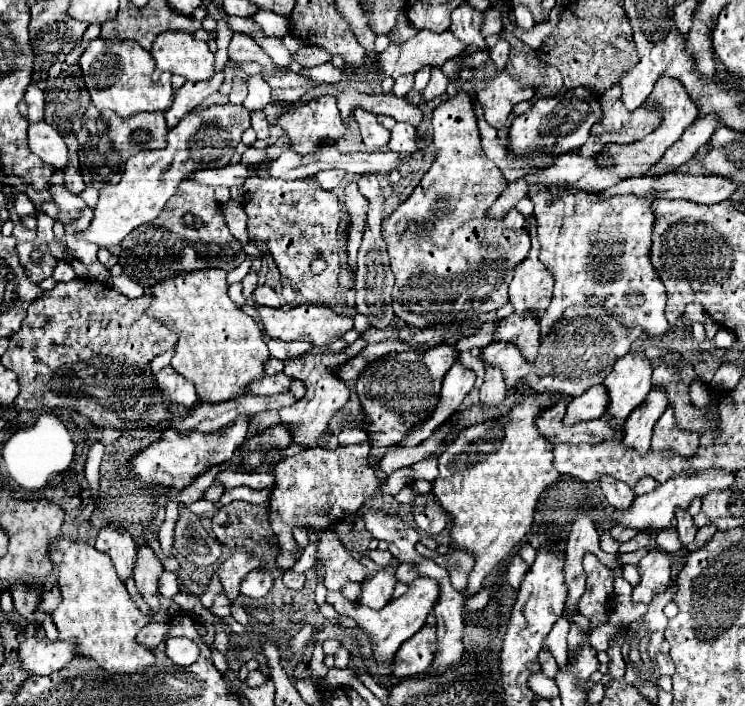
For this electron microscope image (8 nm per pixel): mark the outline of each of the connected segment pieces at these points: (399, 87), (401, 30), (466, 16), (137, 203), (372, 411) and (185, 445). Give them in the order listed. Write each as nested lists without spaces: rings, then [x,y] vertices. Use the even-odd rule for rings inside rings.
[[[403,75],[403,77],[399,77],[399,79],[395,81],[393,93],[395,93],[397,97],[405,97],[405,95],[411,91],[411,87],[413,87],[413,75]]]
[[[401,10],[397,16],[396,25],[390,33],[391,42],[397,44],[403,43],[403,41],[407,41],[409,38],[417,35],[417,33],[417,29],[407,19],[405,10]]]
[[[461,3],[453,15],[451,15],[451,31],[457,39],[461,39],[465,45],[475,45],[477,49],[485,49],[485,39],[481,37],[481,13],[469,7],[467,3]]]
[[[211,105],[201,113],[185,115],[179,125],[169,131],[165,149],[139,151],[127,161],[121,181],[115,185],[107,185],[99,193],[99,203],[93,211],[91,225],[85,231],[77,231],[75,237],[105,249],[119,245],[133,229],[153,221],[161,213],[165,201],[175,195],[179,181],[187,179],[191,171],[217,169],[229,165],[229,159],[235,153],[241,135],[249,127],[251,113],[243,105]]]
[[[439,345],[429,349],[427,353],[409,351],[401,355],[381,357],[357,377],[355,391],[365,411],[363,427],[373,439],[373,449],[369,455],[371,463],[377,457],[385,455],[387,445],[401,443],[409,427],[413,423],[419,423],[425,415],[429,415],[429,411],[433,411],[433,407],[437,405],[437,395],[441,391],[441,379],[453,363],[453,345]]]
[[[239,415],[233,423],[223,427],[223,431],[209,433],[209,435],[201,435],[201,433],[177,435],[173,431],[167,431],[159,441],[151,443],[147,449],[133,455],[129,465],[145,485],[163,485],[181,491],[187,485],[191,485],[199,475],[209,471],[213,465],[231,461],[235,449],[241,447],[247,437],[247,425],[249,425],[249,417]]]

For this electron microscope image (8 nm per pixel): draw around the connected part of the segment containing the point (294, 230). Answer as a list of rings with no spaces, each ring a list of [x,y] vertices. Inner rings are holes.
[[[247,165],[247,167],[249,167],[249,175],[245,177],[243,187],[249,193],[249,201],[243,205],[243,209],[249,217],[247,229],[249,229],[251,241],[267,247],[279,273],[295,283],[295,287],[299,289],[299,293],[303,295],[305,301],[329,303],[337,293],[337,285],[339,285],[337,275],[339,275],[339,267],[343,261],[339,257],[339,253],[345,249],[345,231],[343,231],[345,229],[345,213],[343,213],[343,207],[341,207],[337,195],[321,189],[321,185],[317,181],[313,181],[313,177],[305,177],[305,179],[297,179],[297,181],[281,181],[275,177],[259,177],[257,173],[263,169],[259,165]],[[317,251],[323,253],[325,261],[327,261],[327,269],[321,275],[313,275],[309,269],[309,263]]]

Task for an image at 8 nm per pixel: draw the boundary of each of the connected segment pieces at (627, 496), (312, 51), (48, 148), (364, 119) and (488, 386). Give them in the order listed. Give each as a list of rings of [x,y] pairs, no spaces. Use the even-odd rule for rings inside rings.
[[[601,475],[601,477],[599,477],[599,487],[601,487],[605,499],[609,501],[609,505],[615,507],[615,509],[629,507],[629,503],[633,503],[635,493],[633,493],[625,483],[617,481],[617,479],[611,477],[611,475]]]
[[[305,45],[301,47],[293,59],[301,65],[301,67],[315,67],[315,65],[323,65],[331,59],[331,55],[327,51],[321,51],[319,47],[313,47],[313,45]]]
[[[45,121],[29,123],[29,151],[57,169],[67,165],[67,147],[61,135]]]
[[[357,107],[357,109],[353,111],[353,117],[355,117],[355,121],[357,121],[359,129],[361,129],[363,143],[365,143],[371,151],[381,149],[381,147],[389,141],[391,133],[389,133],[385,127],[379,125],[379,121],[377,121],[377,117],[375,117],[373,113]]]
[[[493,367],[485,369],[485,381],[481,385],[481,405],[483,407],[497,407],[507,395],[507,387],[501,379],[501,373]]]

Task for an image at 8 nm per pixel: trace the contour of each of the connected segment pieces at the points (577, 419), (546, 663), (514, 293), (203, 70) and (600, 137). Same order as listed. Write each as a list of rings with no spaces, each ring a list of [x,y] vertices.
[[[593,385],[583,395],[575,397],[567,403],[563,423],[575,425],[575,423],[581,423],[581,421],[599,419],[605,413],[605,403],[609,403],[609,399],[605,399],[605,387]]]
[[[543,649],[541,655],[539,655],[539,661],[541,661],[541,669],[543,669],[543,673],[545,673],[549,679],[553,679],[553,677],[557,675],[557,671],[559,671],[559,667],[557,667],[553,655],[551,655],[547,649]]]
[[[527,217],[527,221],[531,231],[531,251],[527,259],[515,267],[515,275],[509,285],[509,303],[513,305],[515,315],[533,313],[537,321],[541,321],[551,303],[553,275],[549,275],[549,271],[545,271],[537,259],[537,229],[533,227],[533,217]]]
[[[161,33],[151,47],[156,62],[153,79],[163,72],[181,75],[191,81],[211,79],[215,75],[215,55],[205,41],[191,39],[189,33]]]
[[[613,85],[601,95],[603,117],[591,127],[587,143],[579,149],[581,155],[595,155],[605,143],[633,143],[643,139],[657,127],[657,113],[639,107],[637,111],[625,109],[621,103],[621,87]]]

